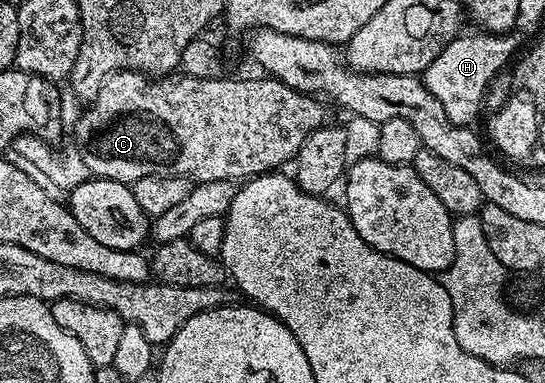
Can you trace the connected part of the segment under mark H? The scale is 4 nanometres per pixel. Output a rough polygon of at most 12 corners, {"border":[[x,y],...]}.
{"border":[[516,33],[454,38],[423,71],[456,126],[473,124]]}

